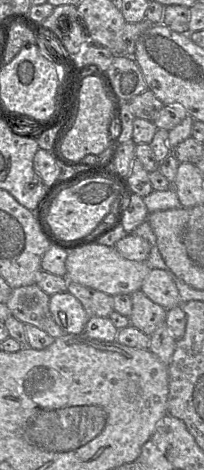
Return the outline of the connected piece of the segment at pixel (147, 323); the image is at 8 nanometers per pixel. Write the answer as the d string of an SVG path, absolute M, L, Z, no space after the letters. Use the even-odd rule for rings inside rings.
M141 290L131 295L132 313L130 324L150 336L161 325L165 324L167 310L151 301Z

